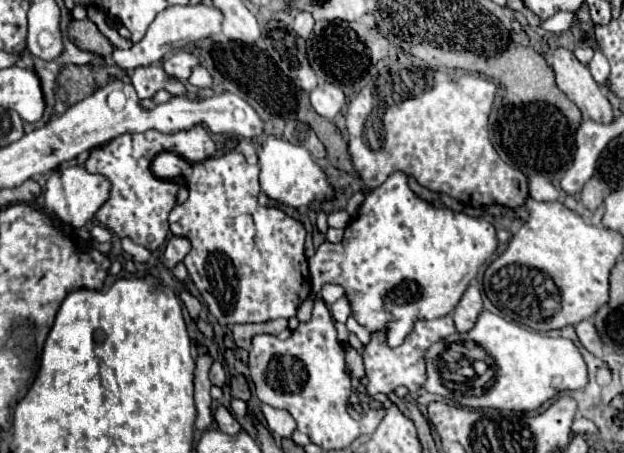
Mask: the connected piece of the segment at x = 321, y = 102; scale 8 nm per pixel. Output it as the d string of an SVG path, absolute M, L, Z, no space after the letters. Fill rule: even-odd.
M321 84L311 92L311 104L319 116L333 120L345 104L345 94L335 84Z

